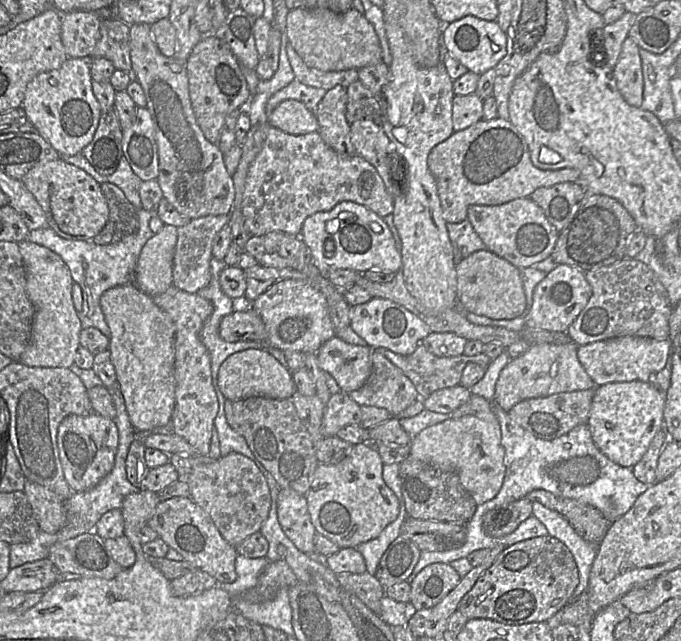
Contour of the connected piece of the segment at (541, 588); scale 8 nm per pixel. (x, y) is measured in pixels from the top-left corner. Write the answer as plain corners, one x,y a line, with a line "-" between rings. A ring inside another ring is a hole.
535,537
505,548
461,599
458,610
468,619
521,625
546,622
572,599
579,571
570,550
558,539

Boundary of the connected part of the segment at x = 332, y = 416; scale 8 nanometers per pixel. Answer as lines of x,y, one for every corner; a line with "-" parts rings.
339,392
331,394
328,402
326,403
326,409
322,419
322,433
325,437
336,436
337,432
348,425
360,425
361,424
361,406
352,400
348,393

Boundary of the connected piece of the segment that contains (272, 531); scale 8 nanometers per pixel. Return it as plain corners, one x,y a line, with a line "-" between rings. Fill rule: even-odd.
271,501
269,515
262,524
259,532
261,532
261,534
264,535
264,537
269,542
269,549
266,558
270,560
270,562
284,559
292,569
290,564
290,557
292,556
292,549
295,549
293,546
295,544
286,536
278,521
277,501
-
279,544
282,544
286,547
285,556
279,554

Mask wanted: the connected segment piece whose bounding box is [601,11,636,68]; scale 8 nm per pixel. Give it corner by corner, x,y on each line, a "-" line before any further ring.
625,12
624,15
612,24
606,24
602,28
601,33
601,57
603,51
605,52
605,65
609,68
614,68
616,65
623,42
628,37
629,30
635,21
636,14
632,12

